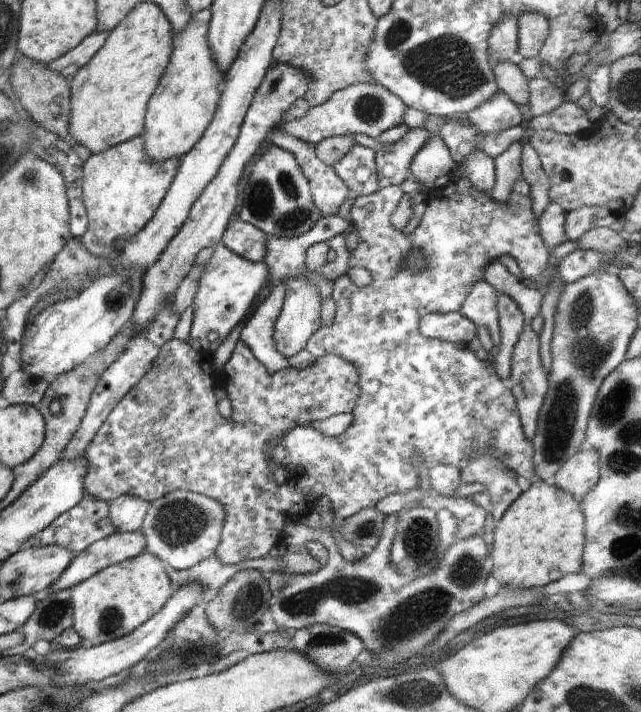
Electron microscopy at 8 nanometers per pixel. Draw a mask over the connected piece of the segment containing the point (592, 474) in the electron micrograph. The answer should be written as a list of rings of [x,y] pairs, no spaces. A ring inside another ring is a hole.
[[[583,446],[555,476],[555,486],[568,490],[576,499],[586,495],[599,480],[598,452]]]

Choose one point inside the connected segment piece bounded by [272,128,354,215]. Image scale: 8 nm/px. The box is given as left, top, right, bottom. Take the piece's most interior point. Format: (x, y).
(329, 192)

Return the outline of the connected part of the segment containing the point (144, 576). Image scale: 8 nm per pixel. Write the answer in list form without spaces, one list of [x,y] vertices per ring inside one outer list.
[[[144,551],[135,558],[108,566],[70,588],[74,631],[82,641],[89,640],[92,645],[115,641],[126,634],[131,634],[135,629],[139,629],[140,624],[144,624],[146,620],[159,612],[160,608],[164,607],[174,592],[174,585],[166,572],[166,564],[160,558],[156,558],[154,554]]]

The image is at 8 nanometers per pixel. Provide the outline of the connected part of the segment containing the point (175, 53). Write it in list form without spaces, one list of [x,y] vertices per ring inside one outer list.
[[[202,10],[192,14],[186,28],[174,34],[172,55],[158,87],[150,96],[144,120],[144,152],[150,160],[181,160],[202,139],[208,128],[218,102],[218,84],[225,80],[225,72],[214,60],[208,46],[206,32],[211,11]]]

